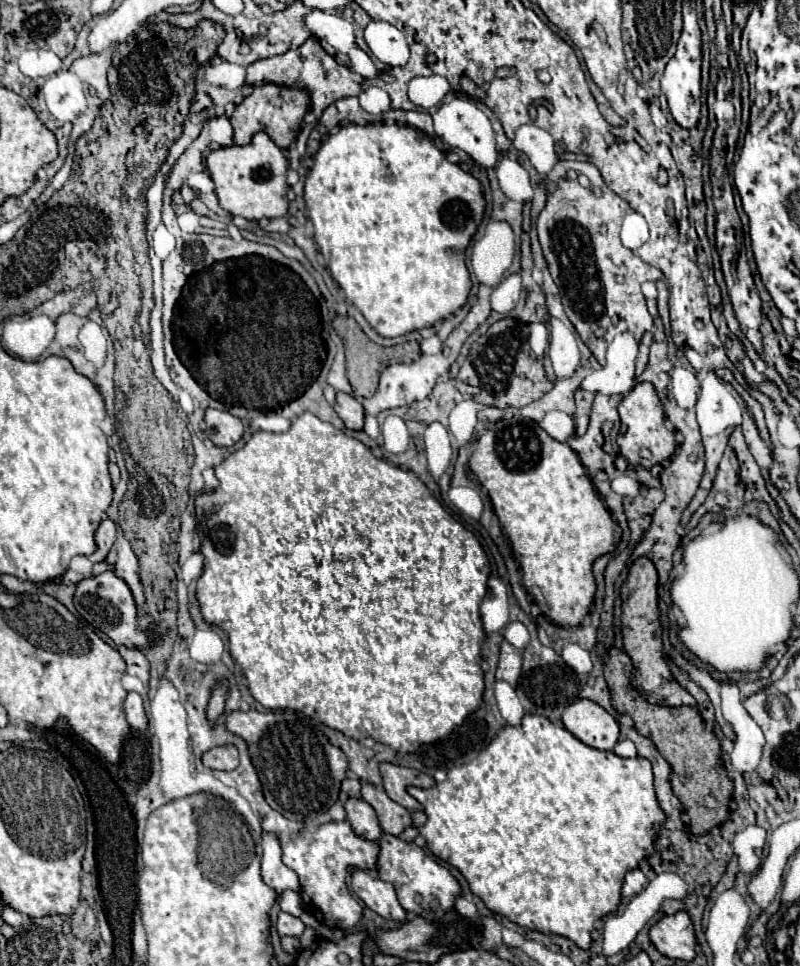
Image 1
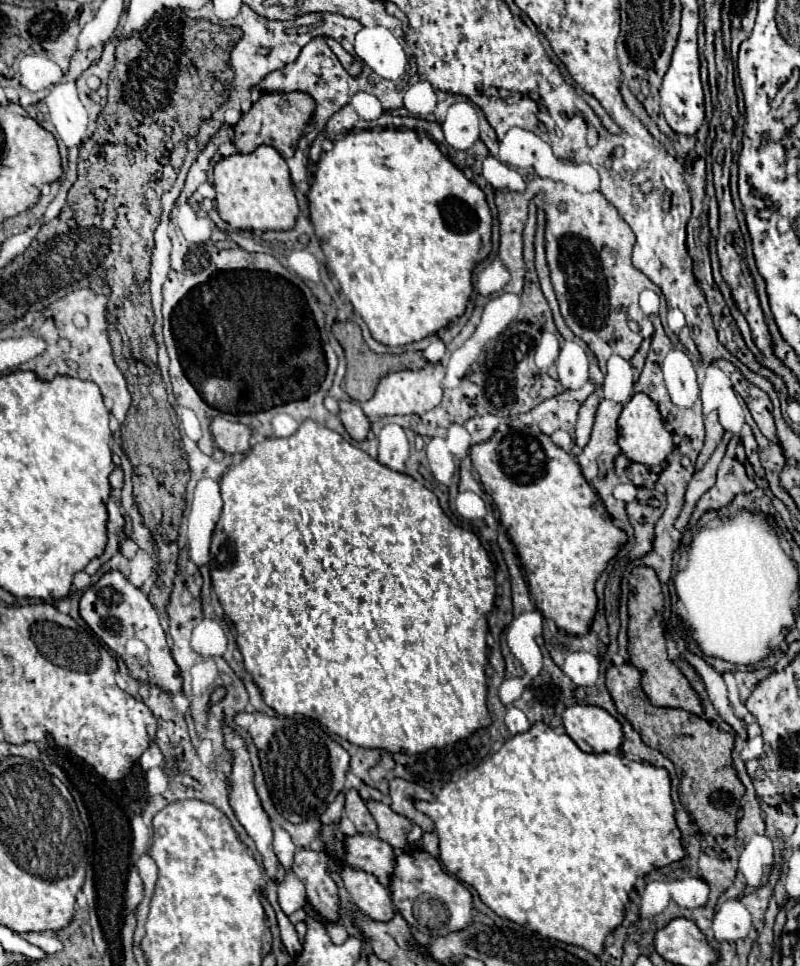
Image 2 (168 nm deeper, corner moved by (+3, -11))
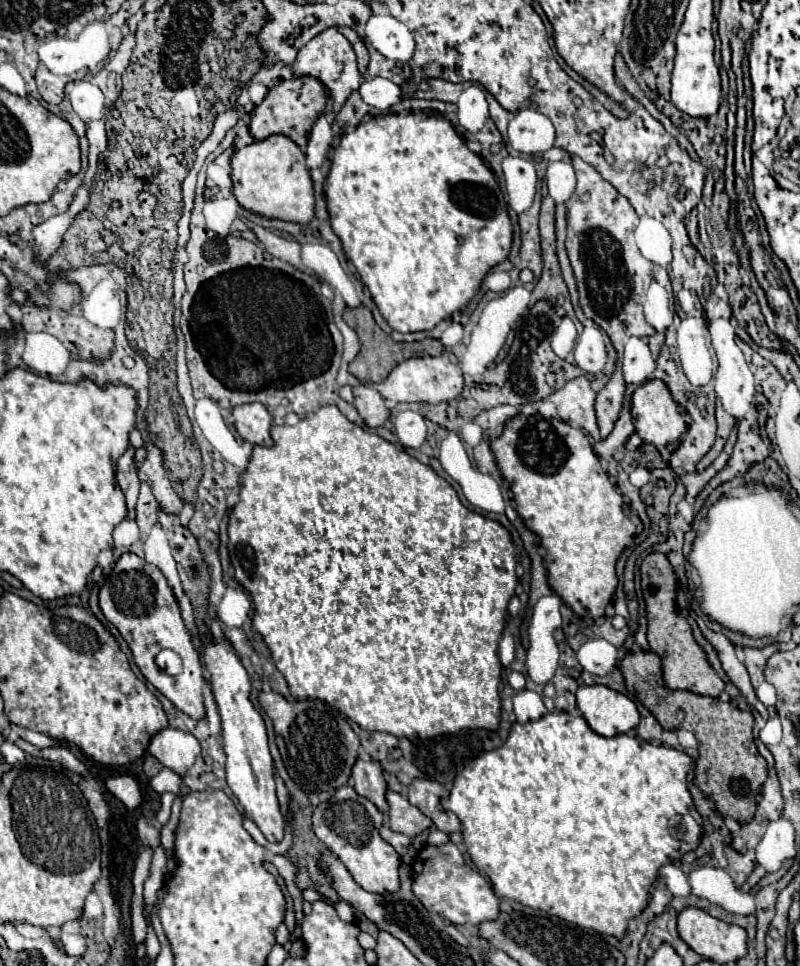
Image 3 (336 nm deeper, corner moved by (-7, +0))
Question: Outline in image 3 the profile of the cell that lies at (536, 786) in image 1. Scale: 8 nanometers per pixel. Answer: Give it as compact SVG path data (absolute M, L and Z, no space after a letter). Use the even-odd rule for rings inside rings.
M567 712L547 714L535 722L525 722L525 724L515 722L511 726L511 734L509 734L507 742L501 748L485 752L479 758L475 758L473 762L469 762L457 774L449 798L443 800L443 808L455 812L457 818L461 820L465 846L467 846L475 866L491 878L493 888L499 896L521 902L523 906L529 906L535 910L553 912L553 916L557 916L561 920L569 920L581 928L589 928L599 934L609 934L609 936L615 936L621 940L627 932L629 920L637 918L643 912L643 908L647 906L649 888L655 882L659 868L663 864L671 862L673 858L681 858L681 852L685 850L685 848L681 848L685 844L681 844L679 840L669 836L667 822L673 814L687 814L693 810L693 798L687 788L689 768L691 768L691 758L685 752L675 750L671 746L663 746L663 744L653 746L653 744L649 744L645 740L641 742L639 738L629 736L629 734L605 738L605 736L595 734L583 716L571 716Z

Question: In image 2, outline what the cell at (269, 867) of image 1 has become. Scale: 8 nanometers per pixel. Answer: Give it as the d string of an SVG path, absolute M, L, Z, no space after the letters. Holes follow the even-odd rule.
M223 727L223 733L225 733L225 743L227 747L233 751L235 759L233 759L233 771L231 771L231 805L233 805L233 811L239 819L239 823L245 827L245 831L249 833L249 837L255 841L257 845L257 851L261 853L263 857L263 869L267 873L269 879L273 879L275 883L281 883L285 879L285 869L283 865L279 863L275 851L273 851L273 827L271 827L271 821L267 817L267 813L263 811L261 807L261 801L255 793L255 787L253 787L253 769L251 769L251 761L249 761L249 753L243 745L243 739L237 737L237 733L229 727Z

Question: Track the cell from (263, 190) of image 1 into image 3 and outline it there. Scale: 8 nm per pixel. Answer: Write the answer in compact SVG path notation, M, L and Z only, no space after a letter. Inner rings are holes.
M269 136L235 150L231 158L233 194L237 202L261 216L307 224L315 216L313 180L303 150L287 136Z

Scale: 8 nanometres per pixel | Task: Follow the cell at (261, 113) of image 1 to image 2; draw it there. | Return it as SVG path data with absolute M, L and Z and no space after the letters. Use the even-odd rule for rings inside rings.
M261 93L261 97L253 103L249 111L245 111L239 119L239 123L233 127L235 137L233 145L239 153L251 153L259 145L271 145L275 147L285 159L293 157L297 149L297 141L303 135L305 125L311 121L311 115L315 111L315 101L307 93Z

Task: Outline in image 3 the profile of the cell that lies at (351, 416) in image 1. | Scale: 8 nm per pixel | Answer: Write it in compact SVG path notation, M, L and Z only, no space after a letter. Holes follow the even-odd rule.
M359 384L353 388L353 394L355 394L355 408L359 410L359 414L363 416L363 420L367 422L369 428L377 428L377 426L383 426L385 420L389 418L389 408L385 406L385 400L383 396L371 388L371 386L365 386L365 384Z

